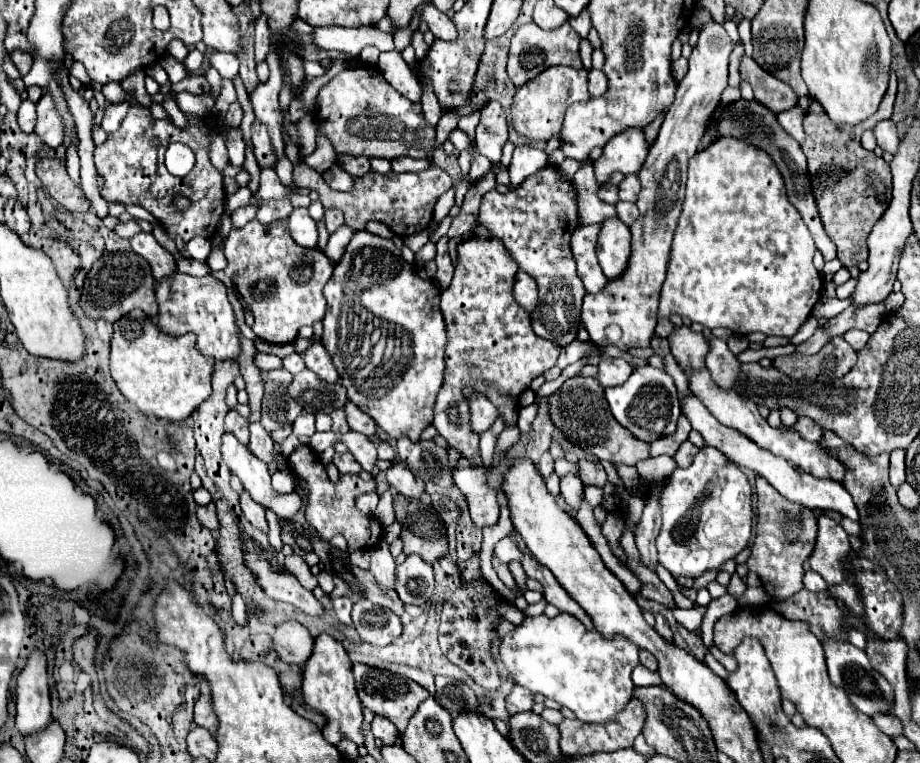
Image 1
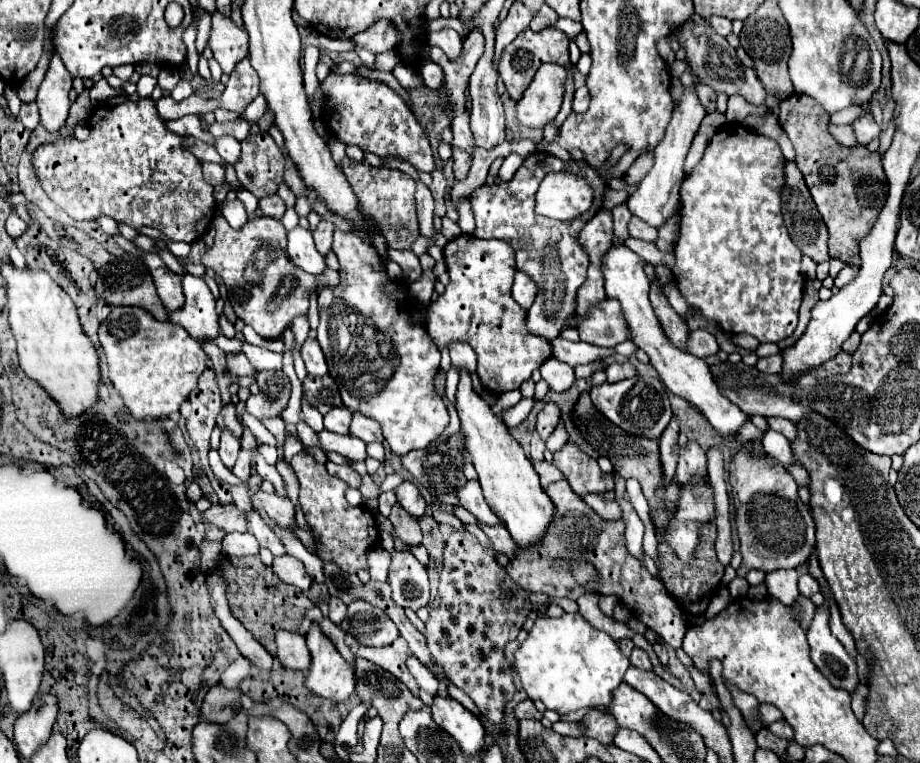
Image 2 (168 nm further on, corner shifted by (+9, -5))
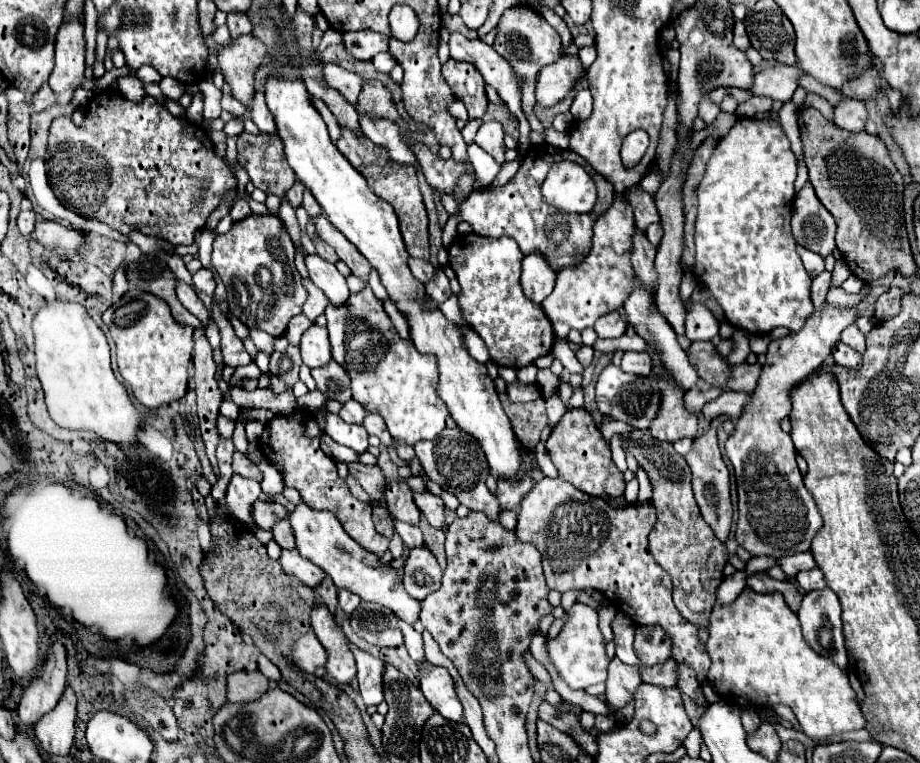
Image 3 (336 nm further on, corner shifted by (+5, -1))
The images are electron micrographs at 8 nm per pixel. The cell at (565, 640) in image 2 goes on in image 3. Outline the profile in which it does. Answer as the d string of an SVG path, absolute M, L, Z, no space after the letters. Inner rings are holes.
M575 603L561 619L555 619L547 631L547 655L555 665L559 677L571 689L585 689L589 685L607 681L607 665L611 659L605 651L605 637L597 623L597 611L589 605Z

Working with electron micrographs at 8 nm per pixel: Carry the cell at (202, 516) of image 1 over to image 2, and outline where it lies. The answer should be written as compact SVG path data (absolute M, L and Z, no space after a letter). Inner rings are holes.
M213 505L201 515L201 519L221 527L227 533L231 533L231 531L247 531L249 529L247 513L237 509L235 505Z

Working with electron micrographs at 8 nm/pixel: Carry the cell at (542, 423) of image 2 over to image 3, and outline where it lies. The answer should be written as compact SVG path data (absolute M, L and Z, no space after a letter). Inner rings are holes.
M543 369L537 373L537 387L539 387L543 399L549 399L551 395L559 393L559 377L555 377L549 369Z

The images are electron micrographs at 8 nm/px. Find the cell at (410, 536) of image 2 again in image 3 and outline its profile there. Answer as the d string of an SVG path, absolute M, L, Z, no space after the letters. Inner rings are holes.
M387 483L387 503L389 503L389 511L397 521L409 523L409 525L419 525L419 509L413 501L413 493L407 485L399 485L399 483Z

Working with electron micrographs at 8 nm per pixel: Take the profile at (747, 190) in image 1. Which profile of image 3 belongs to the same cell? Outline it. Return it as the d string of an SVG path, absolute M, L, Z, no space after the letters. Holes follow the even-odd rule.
M775 113L769 117L769 121L755 121L755 119L739 119L733 129L717 143L709 163L707 163L707 171L697 187L697 197L699 197L699 207L697 207L697 223L695 223L695 267L693 267L693 273L695 273L695 279L709 289L709 293L717 299L717 303L721 305L727 321L737 327L737 329L743 329L743 331L749 331L749 333L769 333L777 327L787 327L789 331L799 331L803 325L805 325L805 319L813 313L813 303L811 303L811 293L809 293L809 287L811 287L811 277L807 275L803 263L801 263L801 257L797 253L797 243L793 239L793 233L791 233L791 225L789 225L789 219L791 219L791 203L793 203L793 197L795 197L795 177L797 177L797 165L795 165L795 155L791 151L791 145L789 145L789 139L785 137L785 133L781 131L779 123L777 123L777 117Z

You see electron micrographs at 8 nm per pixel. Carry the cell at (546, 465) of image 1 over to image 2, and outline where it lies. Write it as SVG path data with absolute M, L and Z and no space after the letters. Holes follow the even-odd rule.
M535 431L533 439L531 439L531 461L541 461L543 459L543 451L545 451L545 441Z

